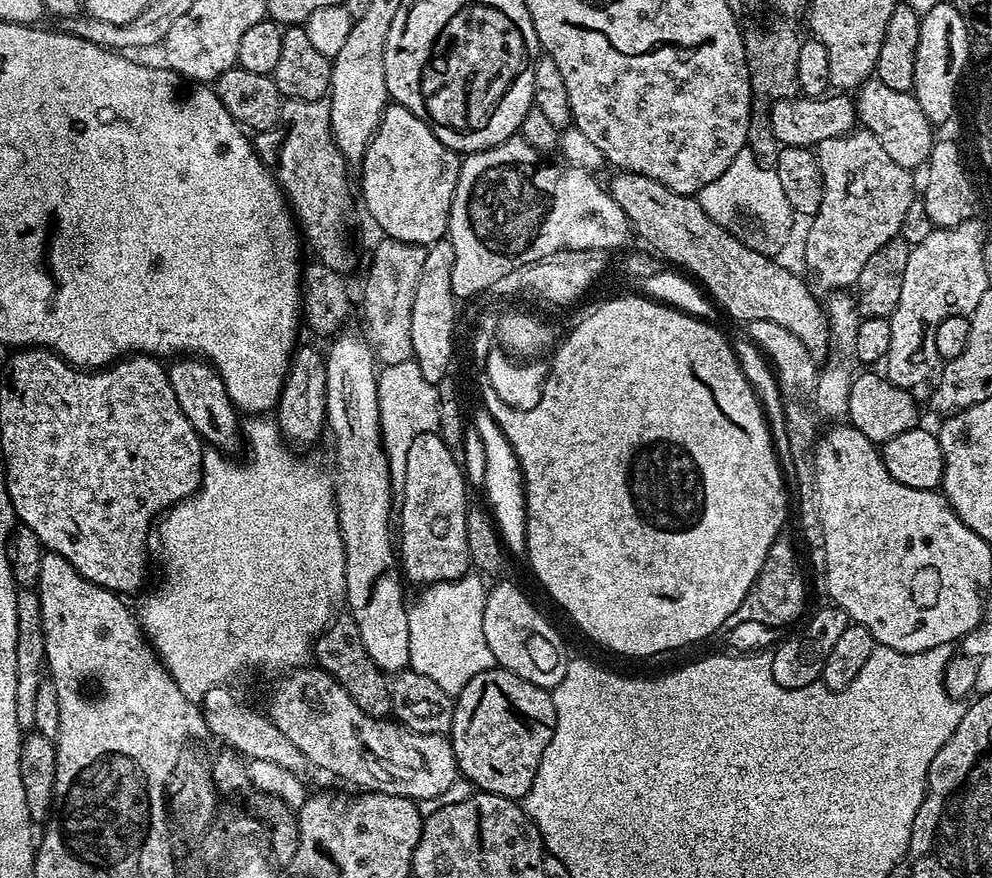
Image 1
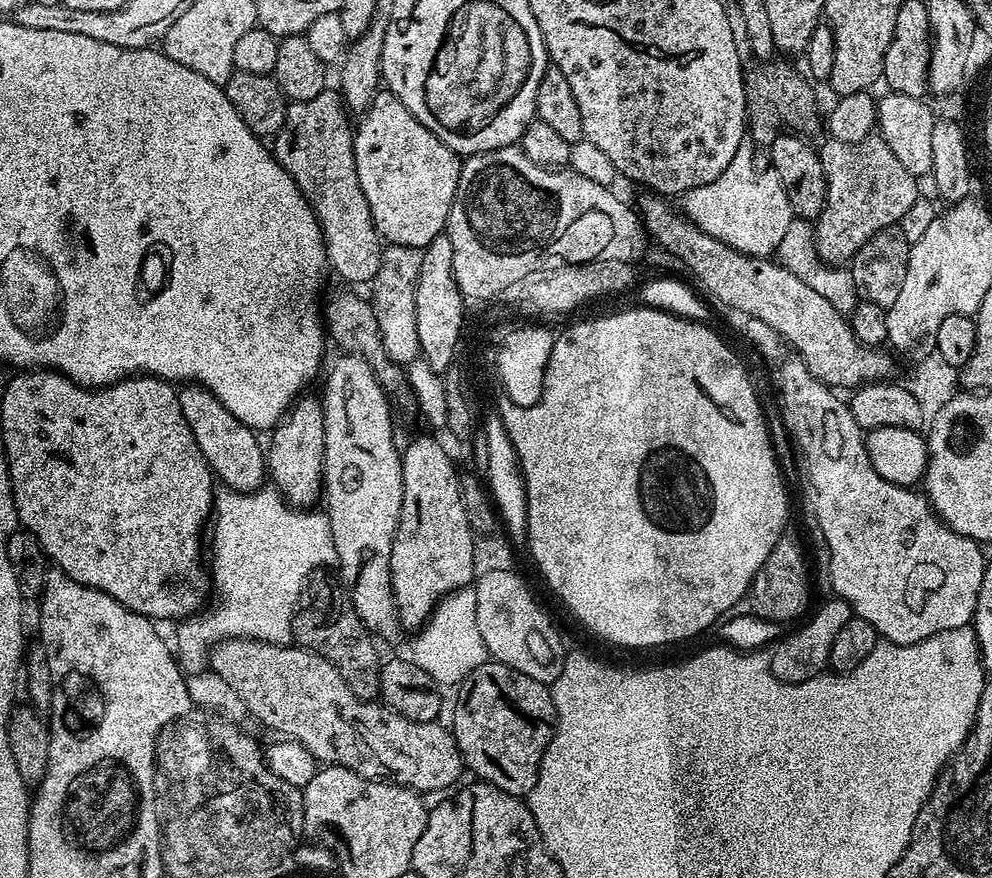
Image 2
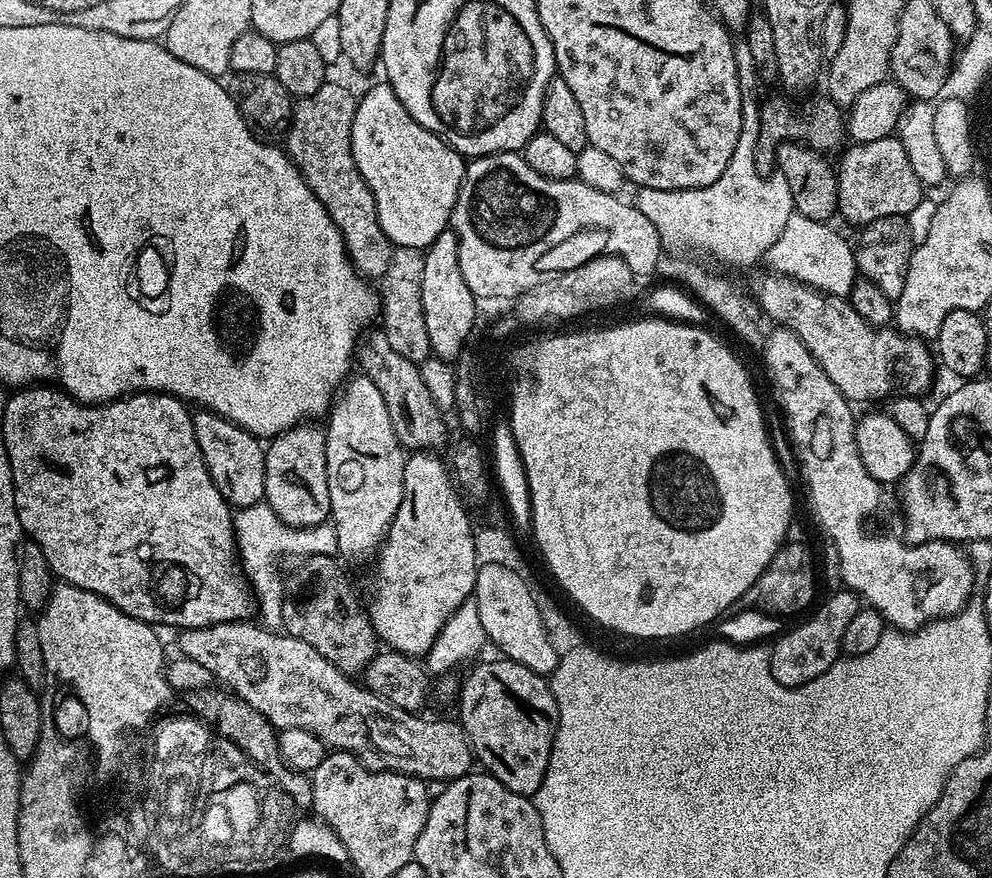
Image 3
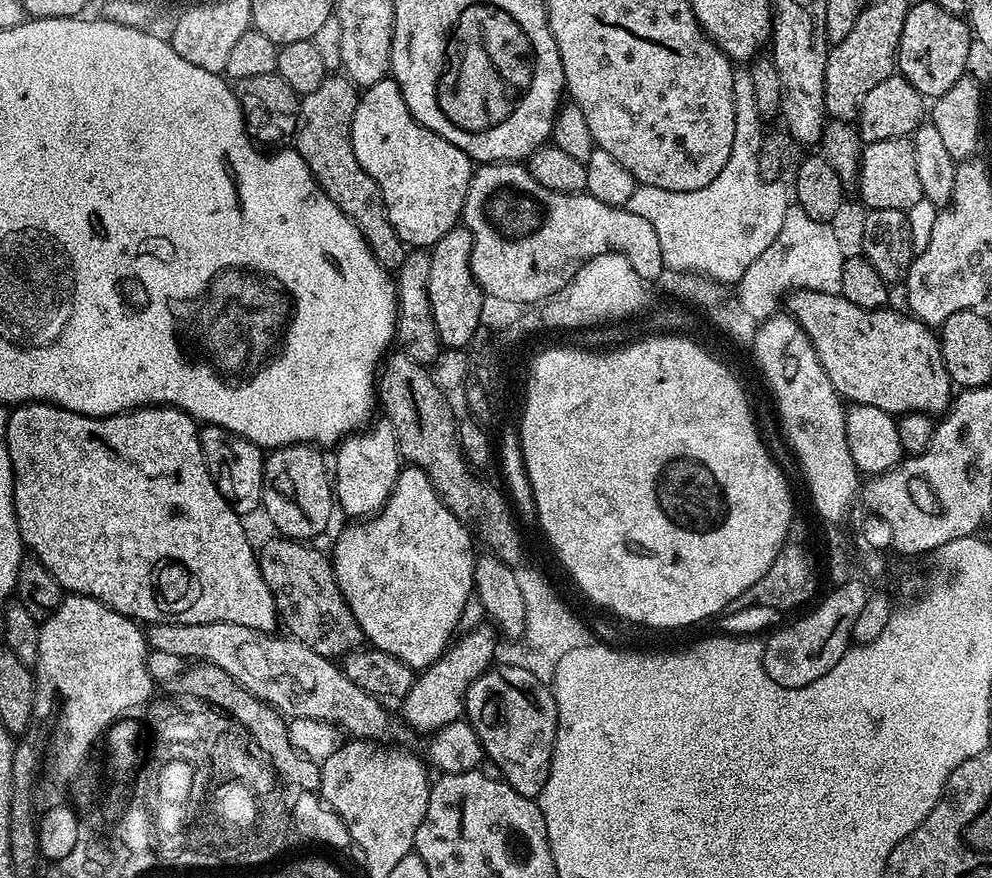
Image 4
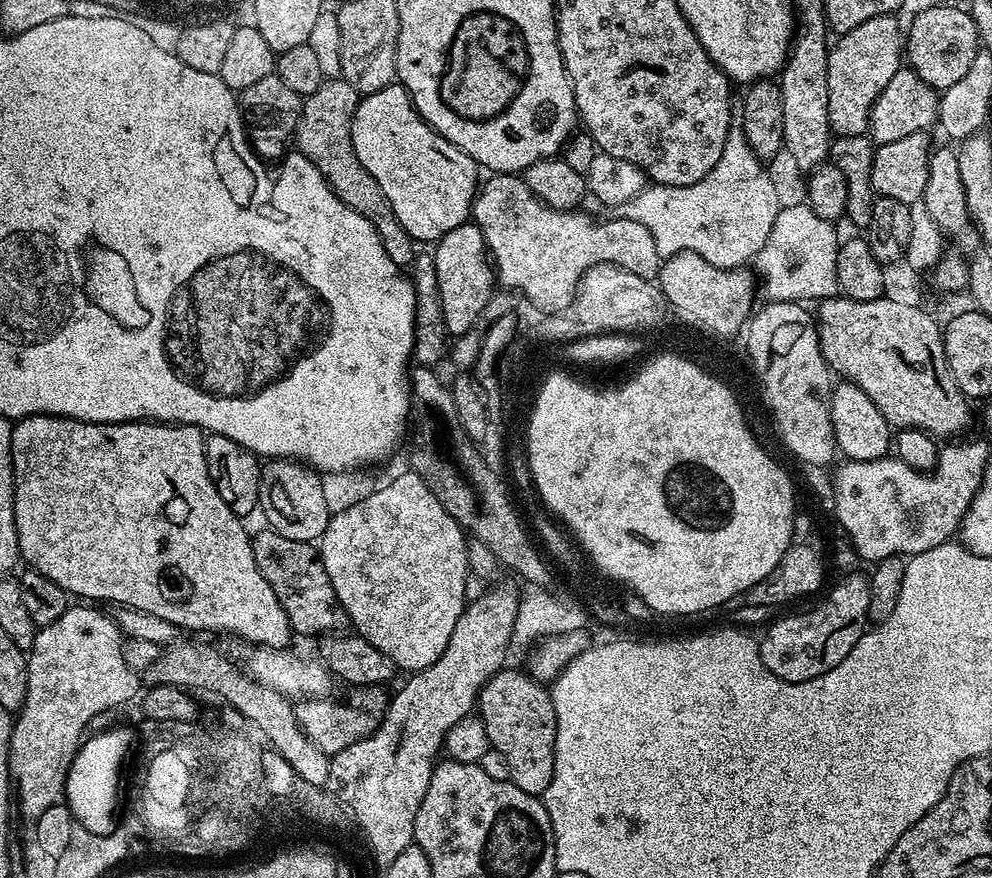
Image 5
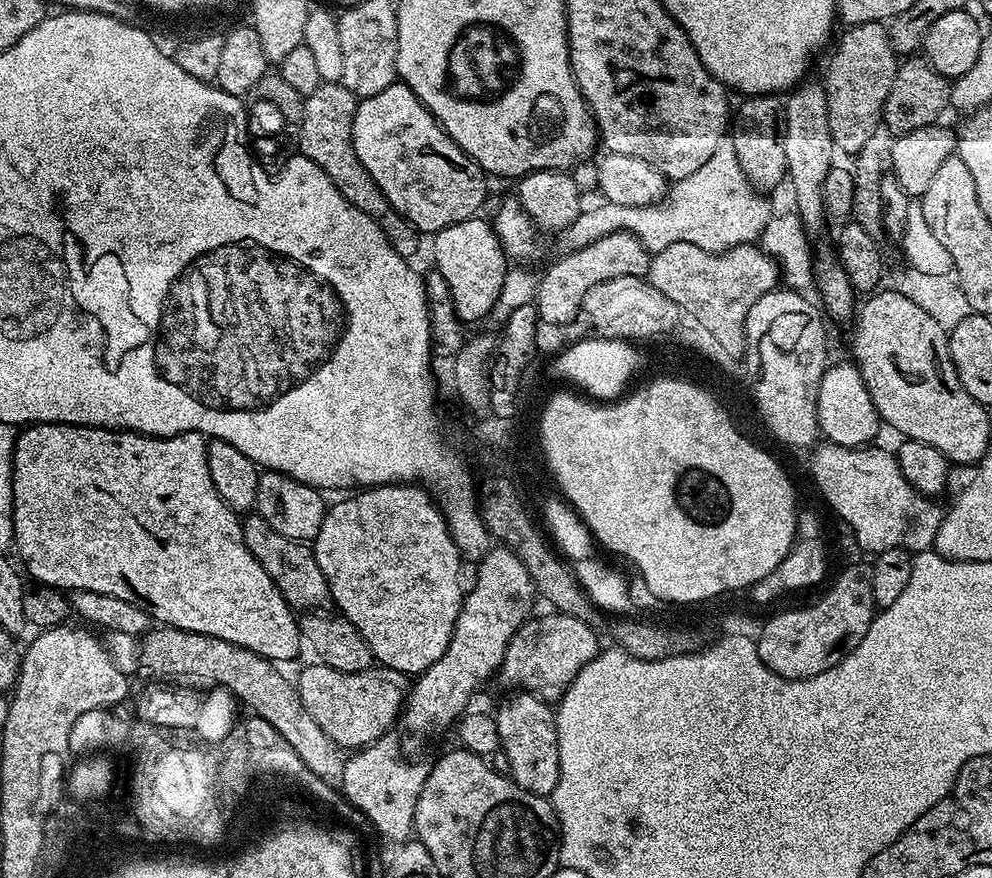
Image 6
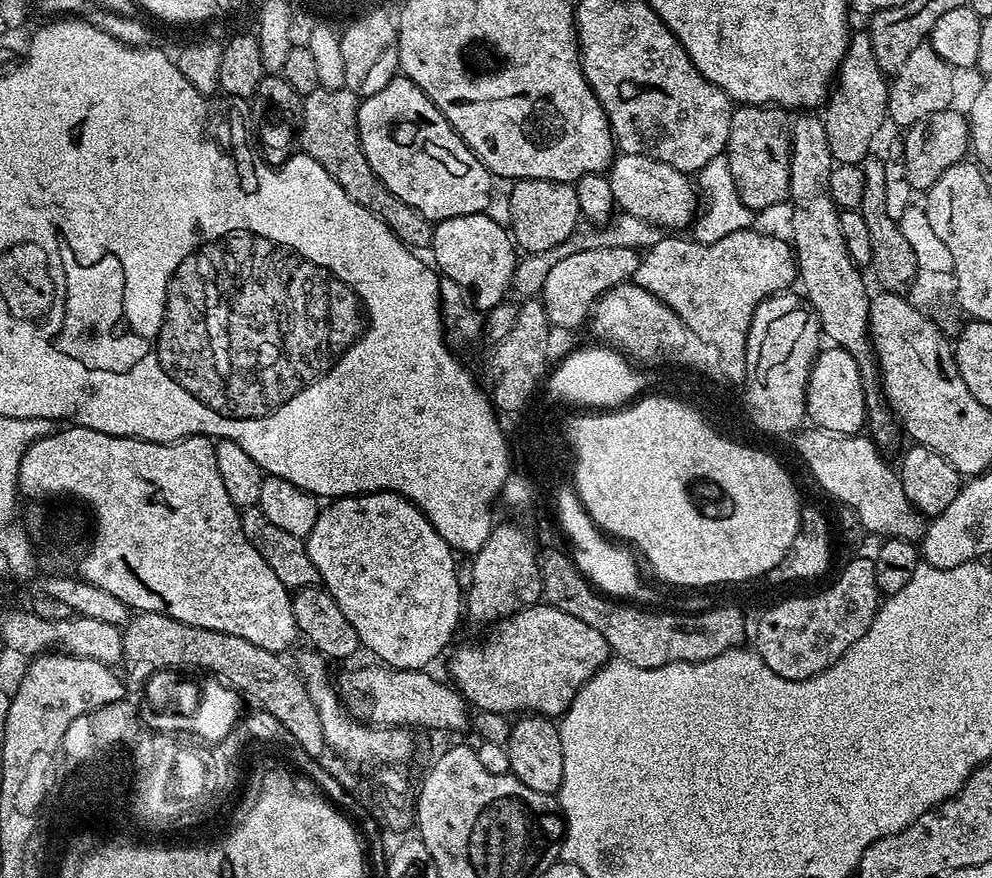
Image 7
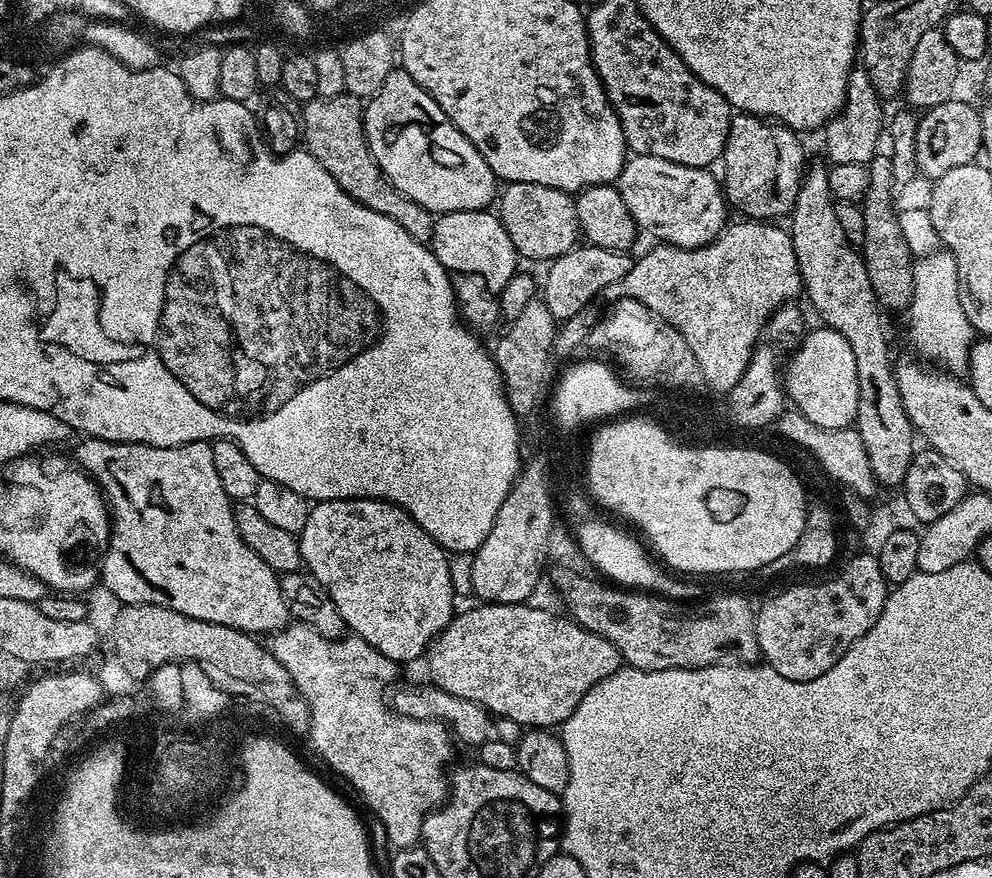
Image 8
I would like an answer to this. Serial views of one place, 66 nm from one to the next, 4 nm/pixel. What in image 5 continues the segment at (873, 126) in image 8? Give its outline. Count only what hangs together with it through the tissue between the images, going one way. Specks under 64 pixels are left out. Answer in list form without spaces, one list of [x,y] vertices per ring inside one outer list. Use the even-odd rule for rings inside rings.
[[[895,15],[879,16],[878,18],[870,18],[870,22],[862,22],[862,26],[854,26],[854,30],[843,33],[839,37],[840,40],[831,45],[828,54],[828,85],[830,86],[830,102],[828,103],[828,117],[830,118],[830,126],[836,136],[862,136],[869,131],[872,123],[872,107],[878,98],[878,94],[882,94],[882,90],[886,90],[886,85],[890,82],[890,78],[894,78],[894,74],[902,67],[902,24],[896,21]]]

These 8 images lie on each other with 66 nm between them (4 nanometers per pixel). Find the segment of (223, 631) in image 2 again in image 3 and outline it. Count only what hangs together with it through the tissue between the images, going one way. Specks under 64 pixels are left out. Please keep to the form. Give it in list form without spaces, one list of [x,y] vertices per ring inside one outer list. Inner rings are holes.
[[[267,502],[239,509],[235,513],[234,523],[238,560],[242,565],[243,575],[258,601],[258,616],[261,616],[259,619],[268,626],[279,625],[282,606],[286,599],[286,584],[282,576],[280,580],[272,560],[280,560],[283,556],[336,556],[336,533],[330,530],[327,523],[313,528],[292,528],[288,524],[283,524]]]

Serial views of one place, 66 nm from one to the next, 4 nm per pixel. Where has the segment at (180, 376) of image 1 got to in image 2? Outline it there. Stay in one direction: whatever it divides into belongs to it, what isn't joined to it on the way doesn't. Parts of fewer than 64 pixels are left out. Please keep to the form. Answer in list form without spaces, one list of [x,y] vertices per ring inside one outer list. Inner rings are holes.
[[[185,383],[176,397],[178,406],[182,406],[182,418],[186,418],[186,426],[190,426],[190,434],[194,434],[194,442],[198,442],[198,450],[202,450],[213,477],[230,492],[256,492],[265,487],[266,448],[256,437],[259,435],[238,422],[203,384]]]

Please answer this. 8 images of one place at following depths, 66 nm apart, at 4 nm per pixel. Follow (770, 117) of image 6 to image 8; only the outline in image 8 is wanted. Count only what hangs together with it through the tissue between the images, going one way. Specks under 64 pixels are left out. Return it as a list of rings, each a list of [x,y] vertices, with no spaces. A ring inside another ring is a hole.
[[[733,115],[722,157],[722,187],[725,200],[735,211],[737,208],[741,212],[741,217],[761,222],[776,222],[781,219],[779,216],[787,217],[791,213],[806,171],[804,148],[800,145],[799,139],[801,140],[801,137],[787,124],[763,116]]]

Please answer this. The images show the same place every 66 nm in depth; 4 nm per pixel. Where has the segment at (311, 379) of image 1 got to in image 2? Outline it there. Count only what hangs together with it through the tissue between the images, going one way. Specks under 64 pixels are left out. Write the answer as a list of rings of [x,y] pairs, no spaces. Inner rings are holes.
[[[301,395],[288,409],[288,415],[271,429],[272,441],[266,444],[266,472],[271,483],[287,503],[301,510],[311,509],[324,487],[324,406],[319,395],[308,395]]]

